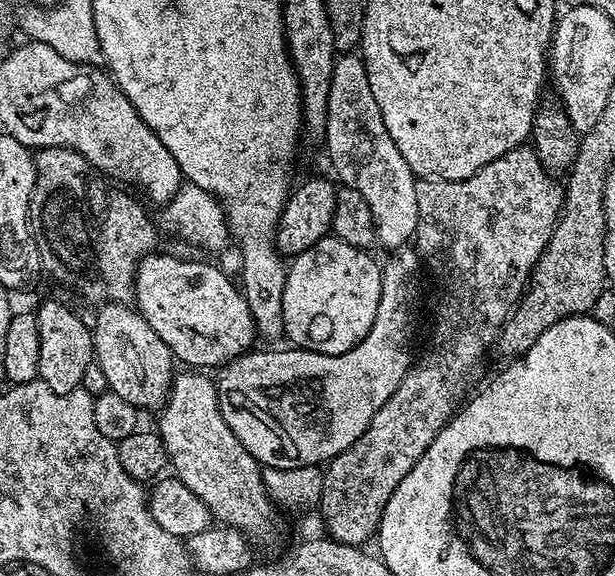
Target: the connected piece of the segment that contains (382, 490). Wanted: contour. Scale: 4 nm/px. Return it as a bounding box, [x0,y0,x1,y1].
[317,144,565,547]

